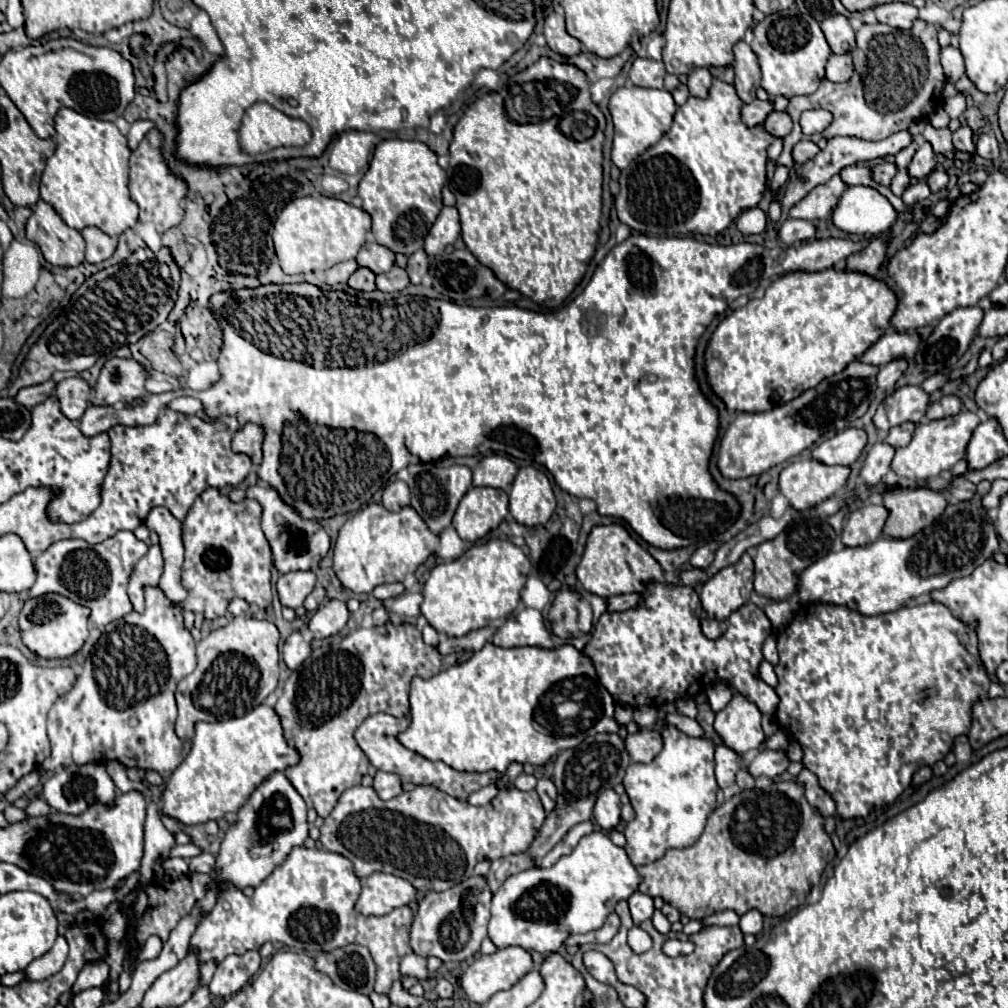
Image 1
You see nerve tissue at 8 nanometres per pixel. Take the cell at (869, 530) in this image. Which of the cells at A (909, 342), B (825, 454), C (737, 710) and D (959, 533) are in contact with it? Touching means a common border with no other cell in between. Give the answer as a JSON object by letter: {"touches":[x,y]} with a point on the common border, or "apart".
{"A":"apart","B":"apart","C":"apart","D":{"touches":[864,544]}}

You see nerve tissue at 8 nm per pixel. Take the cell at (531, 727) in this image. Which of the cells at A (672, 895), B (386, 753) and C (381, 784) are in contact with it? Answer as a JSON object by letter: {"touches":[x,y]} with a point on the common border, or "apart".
{"A":"apart","B":{"touches":[437,760]},"C":"apart"}

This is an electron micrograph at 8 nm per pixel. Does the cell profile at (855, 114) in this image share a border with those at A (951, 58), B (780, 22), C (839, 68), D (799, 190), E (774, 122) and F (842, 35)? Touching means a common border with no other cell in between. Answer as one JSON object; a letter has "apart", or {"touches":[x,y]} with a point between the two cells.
{"A":{"touches":[942,66]},"B":{"touches":[808,94]},"C":{"touches":[844,80]},"D":{"touches":[866,140]},"E":{"touches":[791,122]},"F":{"touches":[855,44]}}

